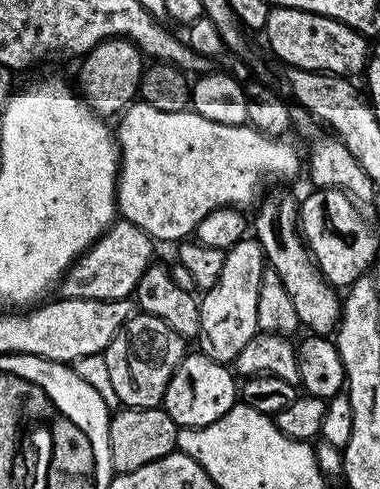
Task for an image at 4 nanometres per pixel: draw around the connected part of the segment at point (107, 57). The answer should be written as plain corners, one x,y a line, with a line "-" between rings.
106,39
95,46
88,55
82,56
79,67
79,83
77,82
78,94
91,106
91,110
97,115
104,117
118,116
120,112
136,102
139,93
141,73
145,66
145,56
135,43
127,39

